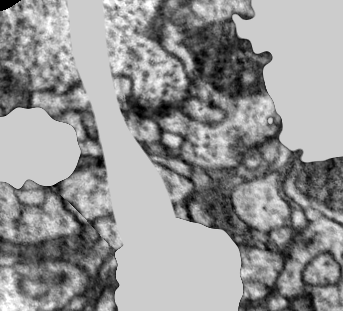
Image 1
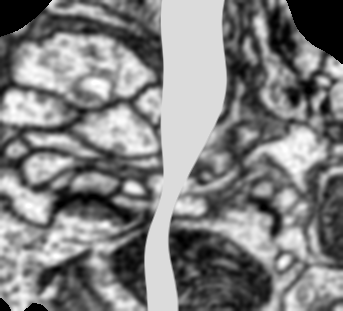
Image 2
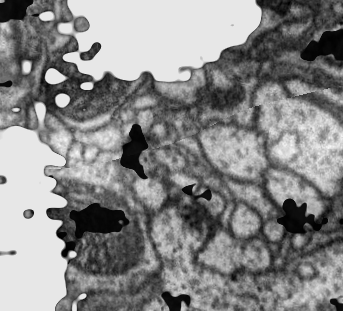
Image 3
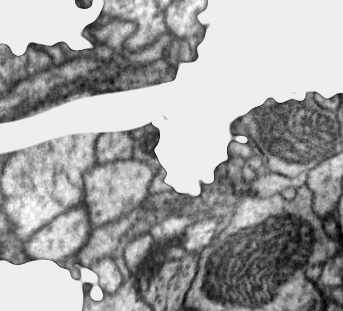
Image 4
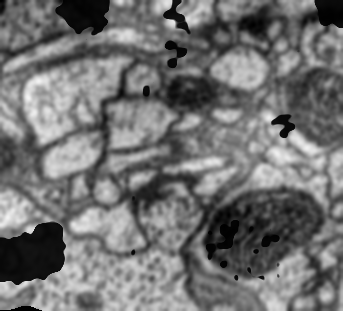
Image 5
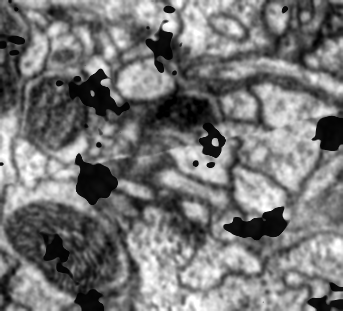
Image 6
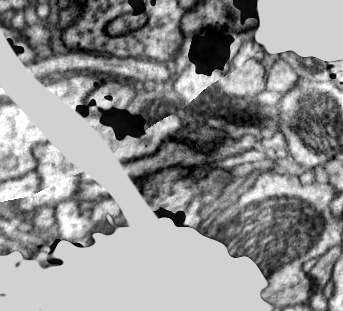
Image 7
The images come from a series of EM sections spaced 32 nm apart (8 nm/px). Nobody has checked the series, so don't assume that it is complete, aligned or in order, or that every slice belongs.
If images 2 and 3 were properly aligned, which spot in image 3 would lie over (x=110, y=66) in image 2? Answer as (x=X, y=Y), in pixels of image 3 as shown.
(x=298, y=125)

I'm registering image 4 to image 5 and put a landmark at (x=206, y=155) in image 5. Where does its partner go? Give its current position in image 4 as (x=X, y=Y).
(x=194, y=210)

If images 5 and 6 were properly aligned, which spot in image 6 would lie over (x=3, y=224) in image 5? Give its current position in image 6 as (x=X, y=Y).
(x=324, y=275)

